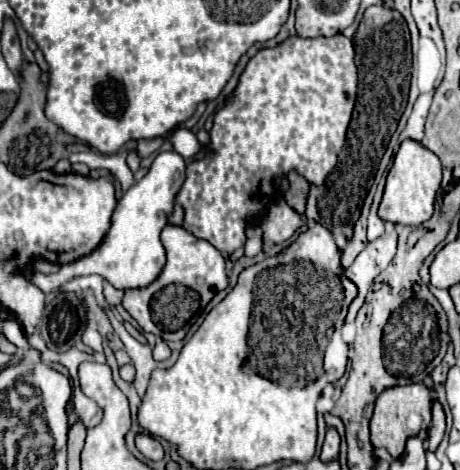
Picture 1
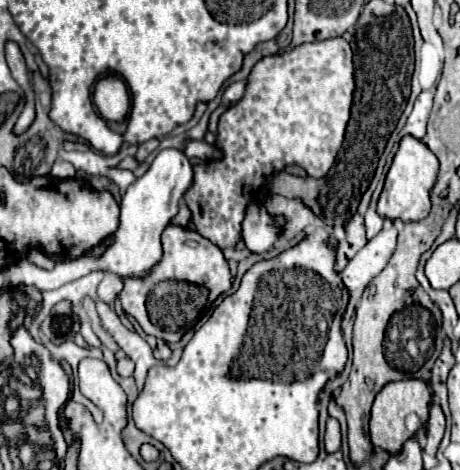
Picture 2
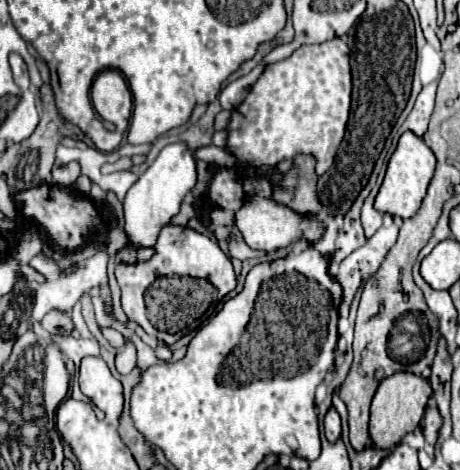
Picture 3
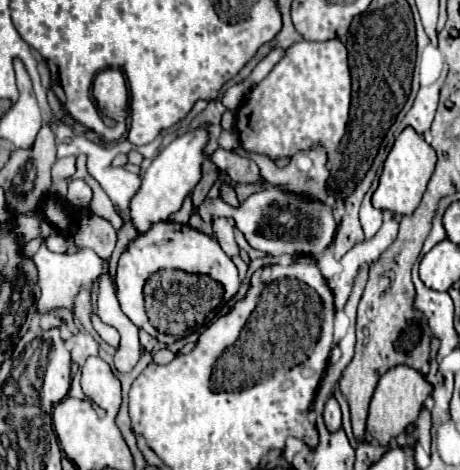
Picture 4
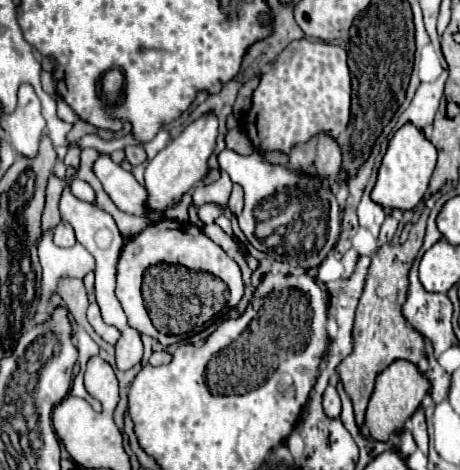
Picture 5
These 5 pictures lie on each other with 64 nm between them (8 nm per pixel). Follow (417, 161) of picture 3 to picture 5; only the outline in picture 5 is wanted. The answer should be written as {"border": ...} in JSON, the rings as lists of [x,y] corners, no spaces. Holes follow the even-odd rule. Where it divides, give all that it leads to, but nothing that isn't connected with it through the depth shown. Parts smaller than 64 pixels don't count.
{"border":[[[406,122],[388,142],[388,150],[378,168],[378,180],[372,190],[372,200],[384,208],[412,210],[424,196],[432,170],[436,166],[436,148],[424,134],[410,122]]]}

